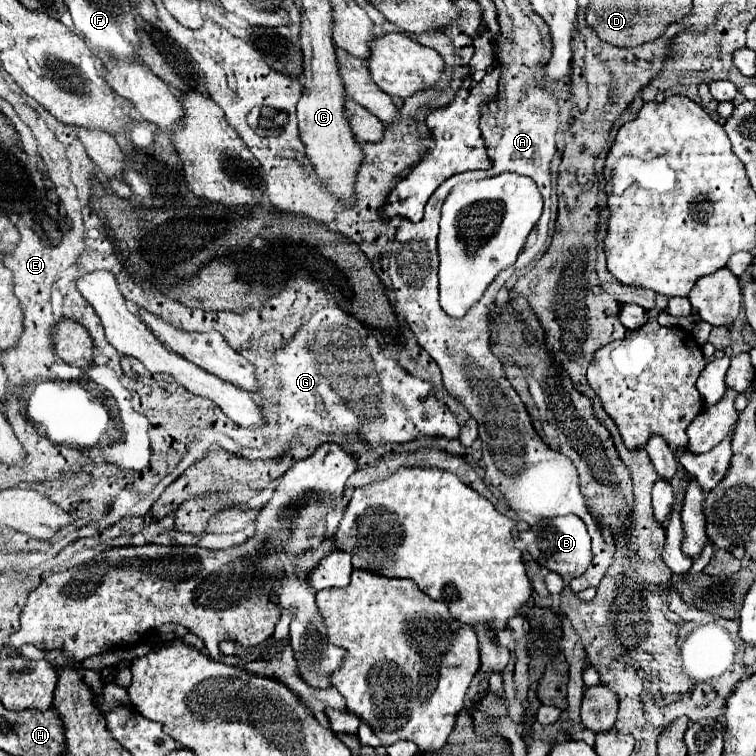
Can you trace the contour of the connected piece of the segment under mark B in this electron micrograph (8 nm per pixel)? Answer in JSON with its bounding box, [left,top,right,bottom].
[520,515,592,577]

